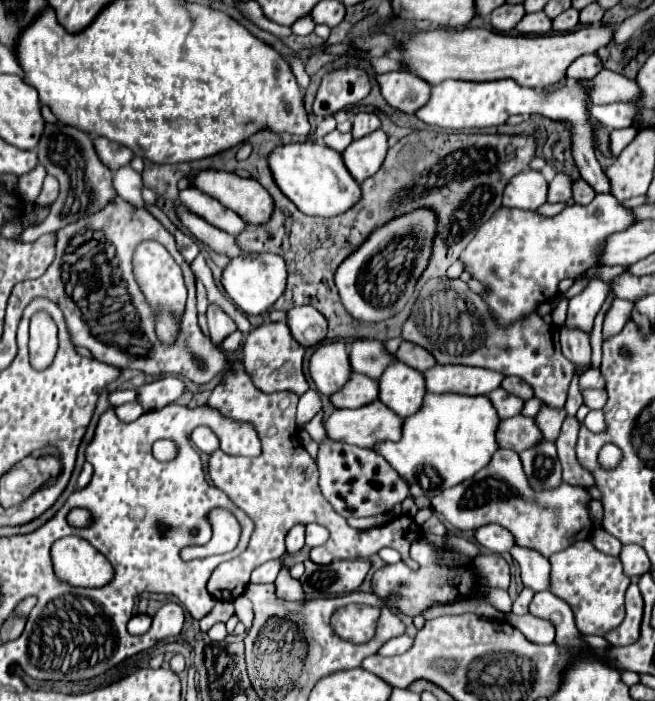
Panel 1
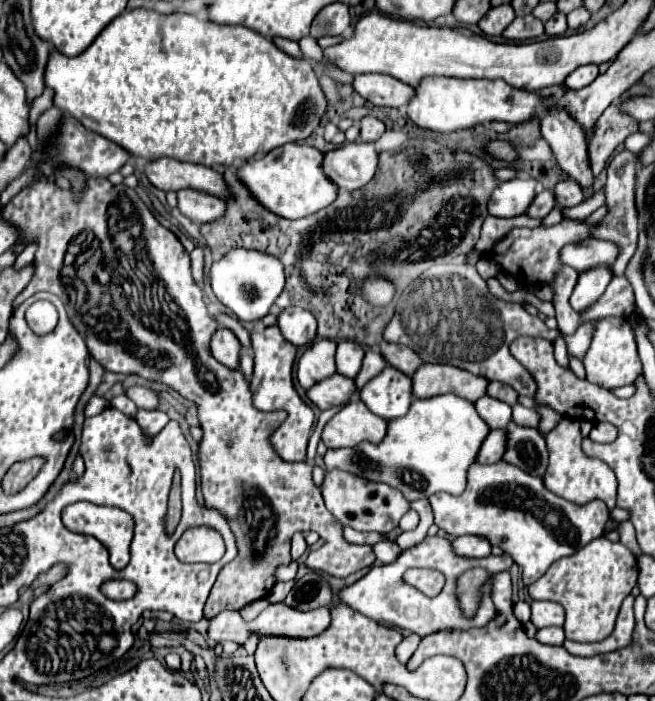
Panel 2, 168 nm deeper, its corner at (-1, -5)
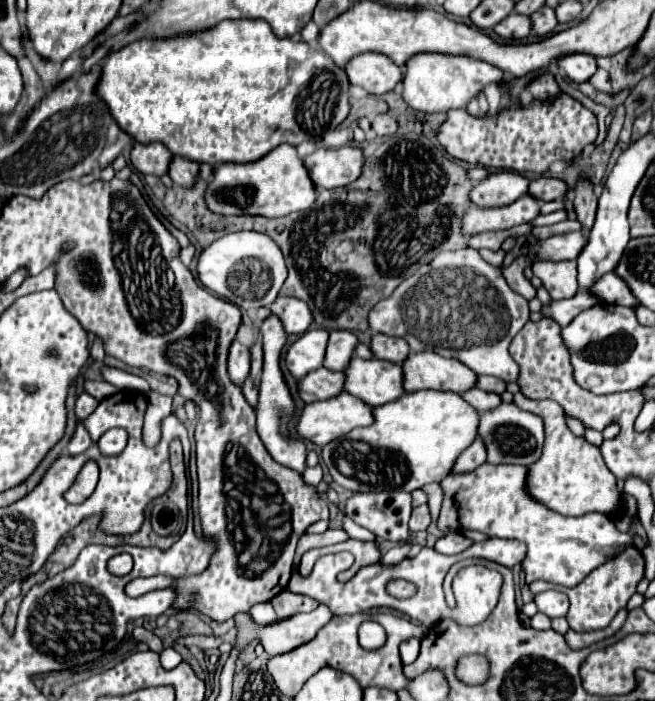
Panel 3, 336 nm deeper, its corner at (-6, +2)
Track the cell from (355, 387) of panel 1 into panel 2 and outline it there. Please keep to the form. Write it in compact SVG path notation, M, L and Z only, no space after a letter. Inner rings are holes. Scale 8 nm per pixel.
M331 374L329 378L321 380L321 384L313 384L313 388L307 390L307 398L319 410L329 410L333 406L347 402L353 392L355 392L355 382L351 378L345 378L341 374Z

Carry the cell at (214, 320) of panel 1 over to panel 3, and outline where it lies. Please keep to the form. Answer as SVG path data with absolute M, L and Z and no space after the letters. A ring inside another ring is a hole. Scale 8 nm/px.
M234 339L228 353L228 375L236 385L242 385L248 373L250 373L250 351L242 343L238 343L238 339Z

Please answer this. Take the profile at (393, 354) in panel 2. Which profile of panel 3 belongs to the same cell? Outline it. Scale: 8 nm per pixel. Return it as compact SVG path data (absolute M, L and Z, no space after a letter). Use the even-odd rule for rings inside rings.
M380 333L372 337L370 349L376 359L384 359L384 361L400 363L400 365L410 355L410 347L406 345L406 341L402 341L400 337L390 337L390 335L380 335Z

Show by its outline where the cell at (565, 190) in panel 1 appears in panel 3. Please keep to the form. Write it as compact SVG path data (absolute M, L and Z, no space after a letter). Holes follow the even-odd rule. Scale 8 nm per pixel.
M520 197L512 205L498 207L498 209L478 209L470 207L464 217L464 233L476 235L482 231L498 231L510 229L520 223L530 223L540 215L540 203L536 197Z

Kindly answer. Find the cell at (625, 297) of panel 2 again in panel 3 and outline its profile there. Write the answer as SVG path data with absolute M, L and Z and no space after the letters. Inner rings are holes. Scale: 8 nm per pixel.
M578 291L574 297L570 299L562 299L562 301L552 301L550 307L542 307L542 313L546 317L552 317L554 321L558 321L562 327L568 325L578 313L594 307L594 305L600 305L602 299L598 299L596 295L592 293L586 293L586 291Z

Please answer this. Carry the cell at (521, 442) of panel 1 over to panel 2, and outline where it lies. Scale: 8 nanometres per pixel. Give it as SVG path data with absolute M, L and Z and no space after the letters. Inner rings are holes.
M491 430L479 448L477 462L495 464L501 460L501 452L505 452L505 430Z

